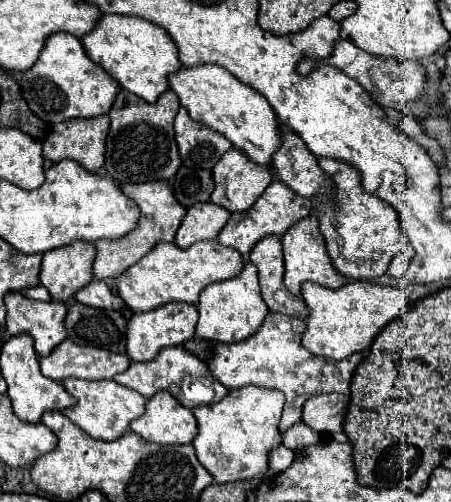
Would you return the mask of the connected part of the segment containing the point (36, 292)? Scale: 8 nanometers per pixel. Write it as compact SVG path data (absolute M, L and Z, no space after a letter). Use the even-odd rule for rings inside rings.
M37 285L37 287L31 287L31 289L23 289L23 291L19 291L21 295L25 295L25 297L29 297L29 299L37 299L37 301L51 301L51 295L41 287L41 285Z

